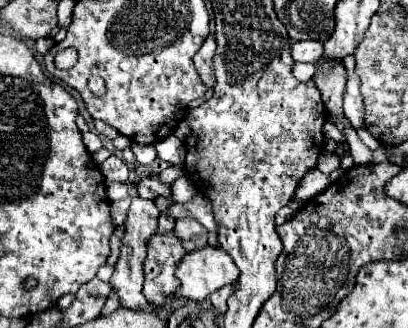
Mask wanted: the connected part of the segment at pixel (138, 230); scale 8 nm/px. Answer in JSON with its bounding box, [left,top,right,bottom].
[111,196,159,310]

